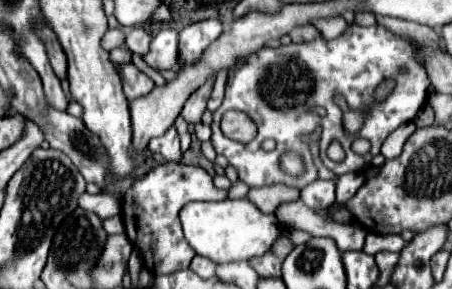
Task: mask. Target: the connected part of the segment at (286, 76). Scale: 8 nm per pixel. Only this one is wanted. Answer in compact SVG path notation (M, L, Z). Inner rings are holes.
M349 25L345 29L345 35L339 35L333 41L315 39L313 43L289 43L275 49L263 47L261 51L257 51L257 55L249 55L249 59L237 59L237 63L229 69L223 105L213 113L211 143L219 155L227 157L227 161L237 169L239 179L245 181L247 185L263 187L263 185L285 183L289 187L303 189L305 185L317 179L317 167L311 159L309 143L301 141L301 135L311 135L317 129L317 117L321 127L319 157L323 165L331 169L335 175L359 173L379 153L381 143L387 139L391 131L415 119L417 111L423 107L427 99L427 87L429 87L427 71L417 63L417 59L413 59L413 51L409 51L409 43L397 39L391 31L387 31L381 25L371 25L371 27ZM385 79L393 79L395 87L383 101L375 101L375 89ZM335 93L345 95L347 105L351 109L365 111L363 127L357 133L347 133L343 129L343 111L333 103ZM311 107L323 107L325 115L323 117L313 115ZM229 109L243 111L257 125L257 137L253 139L253 143L243 145L221 133L219 121L221 115ZM357 137L369 139L373 145L365 157L355 155L351 151L351 143ZM265 139L275 139L277 147L273 151L263 151L261 143ZM335 139L345 149L347 157L343 163L333 163L327 157L327 147ZM287 151L295 151L297 155L301 155L305 163L303 175L293 177L281 169L279 157Z

